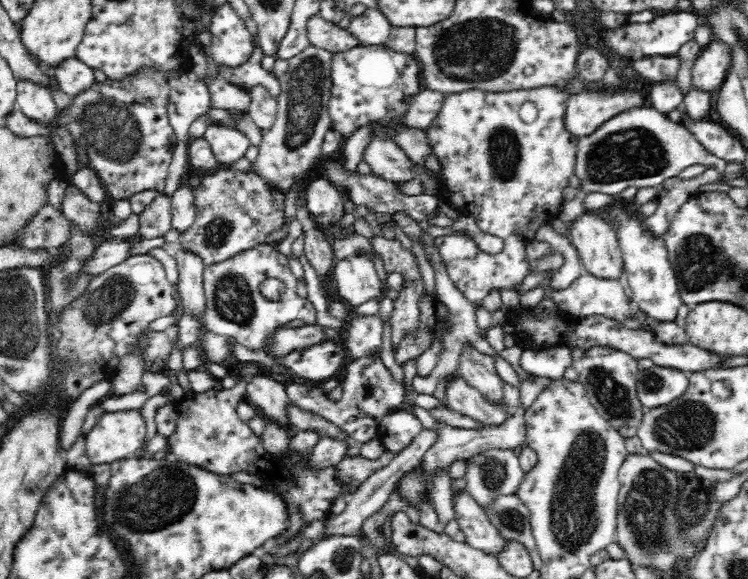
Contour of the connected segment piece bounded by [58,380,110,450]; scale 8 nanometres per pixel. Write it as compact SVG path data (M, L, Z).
M110 380L100 381L81 392L70 404L67 409L68 414L65 414L61 419L58 430L58 442L60 442L62 450L70 450L70 446L77 441L81 434L87 412L92 406L98 405L101 398L107 394L110 394Z

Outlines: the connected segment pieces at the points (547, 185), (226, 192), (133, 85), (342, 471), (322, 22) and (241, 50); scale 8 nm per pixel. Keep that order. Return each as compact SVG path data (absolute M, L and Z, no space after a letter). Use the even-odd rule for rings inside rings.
M553 86L532 89L516 89L511 92L486 92L477 89L460 93L444 93L443 104L438 116L426 131L430 143L430 152L442 164L442 188L446 192L458 194L464 198L466 208L482 232L498 236L503 240L503 251L499 254L487 254L476 247L476 242L461 234L446 235L433 239L440 258L446 267L448 276L458 290L477 307L490 290L516 290L528 276L528 256L526 246L535 238L543 236L553 220L558 219L562 206L562 190L569 186L569 177L574 173L576 163L576 144L578 137L571 135L562 126L562 116L566 113L569 95ZM530 102L538 110L538 116L532 123L525 123L520 117L523 104Z
M220 167L214 174L202 176L194 192L194 204L196 218L194 224L181 234L181 246L195 252L206 265L231 259L242 251L263 244L287 221L284 195L272 191L253 171L245 174L233 168Z
M141 70L136 75L113 81L97 82L86 92L74 96L67 114L55 118L55 122L71 132L75 143L86 148L90 165L98 177L101 178L106 192L111 200L129 199L137 192L154 190L163 194L165 180L169 175L172 155L178 144L172 125L169 123L168 102L170 82L162 75L151 70Z
M386 449L384 457L376 460L362 459L356 455L345 456L336 465L334 470L334 481L338 487L342 487L342 492L348 496L354 494L358 487L369 477L374 471L382 468L384 463L390 462L395 454Z
M314 14L306 22L307 38L314 47L324 48L336 54L359 46L354 36L347 32L346 26L338 26L337 20L326 21L320 14Z
M229 3L218 7L211 16L210 31L212 32L212 46L210 52L217 65L236 68L250 59L253 54L253 39L240 15L232 9Z

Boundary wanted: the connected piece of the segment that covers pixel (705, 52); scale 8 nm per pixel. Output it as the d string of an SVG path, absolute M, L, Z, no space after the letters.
M713 40L703 48L691 67L691 86L712 92L726 79L731 64L729 48Z

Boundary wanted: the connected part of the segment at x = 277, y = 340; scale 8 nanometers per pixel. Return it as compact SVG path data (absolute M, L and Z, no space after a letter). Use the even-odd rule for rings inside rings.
M304 324L296 328L279 328L271 342L271 352L275 356L284 356L298 348L308 348L314 344L327 345L330 340L326 338L326 332L322 325Z

